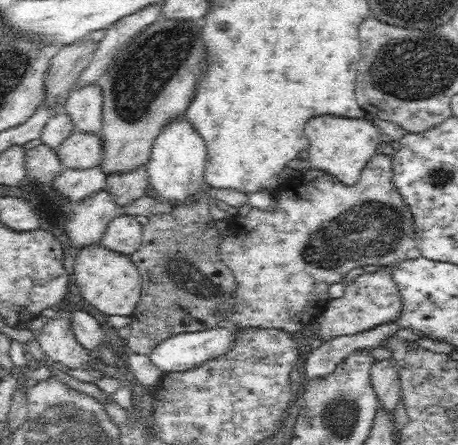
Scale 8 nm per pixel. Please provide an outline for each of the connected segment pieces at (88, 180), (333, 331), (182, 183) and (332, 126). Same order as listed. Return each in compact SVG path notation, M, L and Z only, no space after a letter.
M100 167L88 170L62 170L52 181L54 188L66 196L71 203L80 202L91 194L104 189L106 173Z
M381 266L379 270L373 273L364 273L356 277L348 285L346 285L346 292L340 297L329 301L328 306L317 317L319 324L319 339L322 341L330 340L332 337L353 335L370 328L376 328L380 324L390 324L399 319L402 310L402 301L398 287L393 279L391 268L388 266Z
M186 116L167 123L155 138L150 161L145 165L156 197L171 204L172 208L192 200L205 187L206 160L207 147L204 139Z
M323 115L310 118L306 124L306 135L309 148L304 154L309 169L318 169L334 175L346 186L358 182L361 172L367 166L370 158L376 155L378 145L381 144L381 129L378 125L358 118Z

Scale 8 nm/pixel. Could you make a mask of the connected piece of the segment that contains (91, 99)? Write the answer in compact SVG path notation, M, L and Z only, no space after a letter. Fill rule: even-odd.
M97 83L72 90L64 111L73 121L74 132L99 135L103 122L102 104L102 90Z

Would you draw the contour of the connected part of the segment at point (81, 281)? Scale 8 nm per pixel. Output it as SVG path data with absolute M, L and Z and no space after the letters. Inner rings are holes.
M98 242L93 246L83 246L77 252L73 268L73 276L84 301L107 315L131 316L138 304L142 285L140 271L128 255L108 250Z

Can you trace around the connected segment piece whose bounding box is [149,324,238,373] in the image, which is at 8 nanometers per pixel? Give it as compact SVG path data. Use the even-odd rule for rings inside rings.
M218 326L200 332L171 335L149 354L151 362L166 373L194 370L231 349L238 326Z

